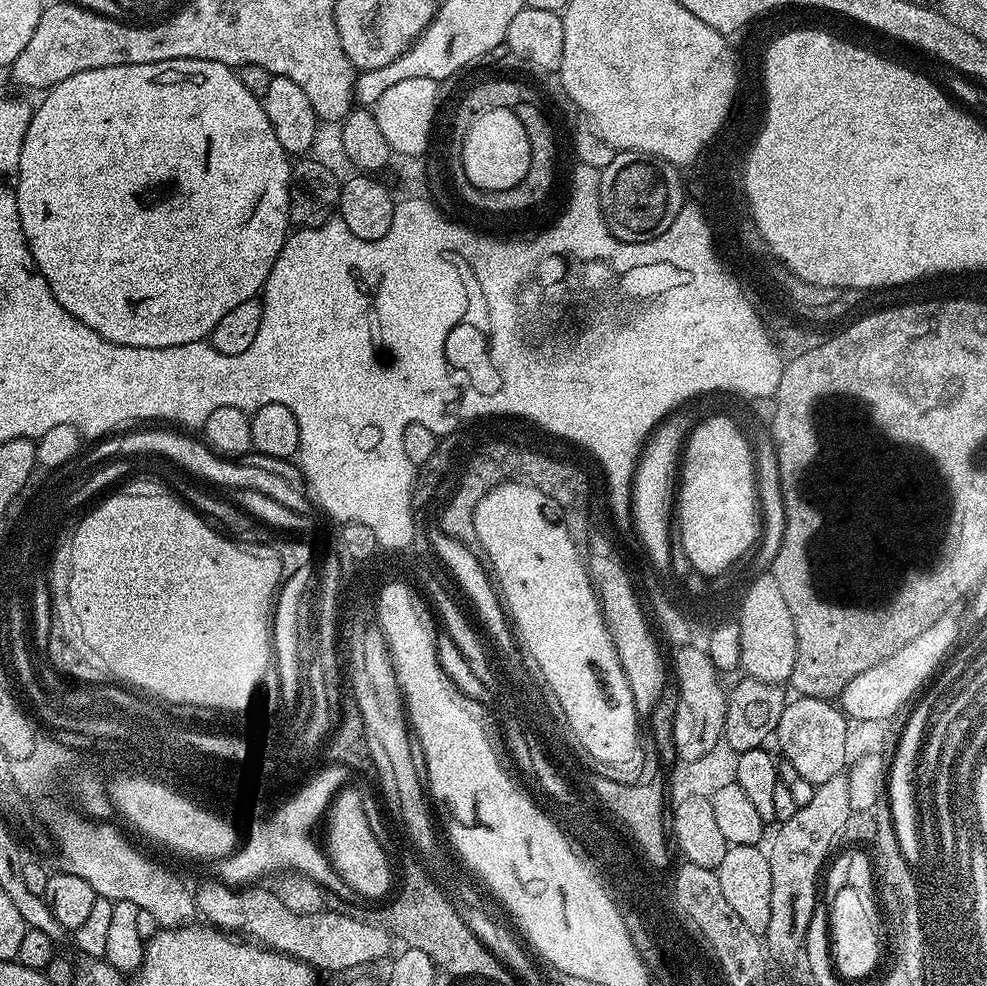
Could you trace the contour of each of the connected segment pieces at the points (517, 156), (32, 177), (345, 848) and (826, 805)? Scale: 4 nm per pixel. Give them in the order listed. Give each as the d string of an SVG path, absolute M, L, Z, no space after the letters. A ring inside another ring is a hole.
M511 108L486 110L476 117L464 136L459 164L463 168L464 177L482 190L502 192L521 184L530 170L530 138L526 138L526 126L518 122L515 111Z
M167 60L166 62L150 62L149 64L123 64L122 66L106 66L98 70L82 70L82 74L74 74L70 78L66 78L66 82L54 85L47 93L45 101L34 108L30 130L26 130L26 142L22 142L22 158L16 178L14 191L18 206L18 218L22 222L22 234L28 243L28 252L34 258L40 273L46 278L54 298L58 298L61 306L70 314L74 314L74 318L78 318L78 322L82 322L102 338L122 346L169 348L170 346L186 346L207 341L211 337L214 326L218 326L218 322L222 322L222 318L226 318L226 314L230 314L230 310L234 310L234 306L242 306L242 302L257 299L261 295L266 278L290 235L290 221L288 219L290 182L292 181L290 157L285 152L282 142L278 142L278 138L274 135L274 126L270 126L270 118L266 118L266 110L261 97L250 94L250 90L246 90L246 86L242 86L239 75L222 62Z
M344 786L336 793L336 799L333 800L326 817L326 825L328 824L326 851L336 873L351 888L358 890L358 894L362 894L365 901L371 902L391 890L392 868L388 865L388 856L384 853L382 840L375 836L370 823L367 822L364 801L365 797L360 796L356 788Z
M841 774L817 784L814 798L810 798L806 806L797 808L792 817L779 821L780 829L772 836L772 849L767 849L770 862L770 926L766 933L766 952L780 964L792 964L803 957L807 926L818 905L816 883L820 880L820 871L828 860L832 843L846 832L854 815L850 810L847 781L847 775Z

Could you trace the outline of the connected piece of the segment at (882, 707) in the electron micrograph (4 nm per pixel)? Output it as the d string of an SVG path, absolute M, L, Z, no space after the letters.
M926 626L926 630L922 630L918 638L906 642L902 650L890 654L890 658L880 664L870 666L870 670L862 670L862 674L850 678L838 697L839 707L852 722L861 720L864 724L876 724L879 720L890 719L904 703L907 705L921 691L919 688L923 686L924 679L939 666L940 659L953 650L956 643L952 632L936 632L936 628Z

